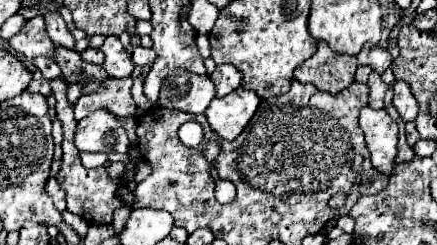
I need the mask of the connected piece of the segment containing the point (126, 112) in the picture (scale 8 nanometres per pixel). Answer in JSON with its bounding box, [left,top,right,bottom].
[73,78,137,122]

